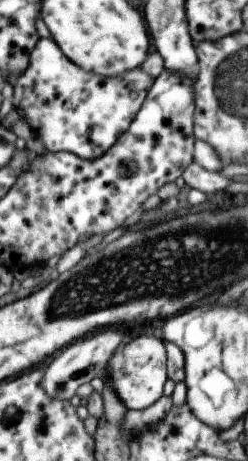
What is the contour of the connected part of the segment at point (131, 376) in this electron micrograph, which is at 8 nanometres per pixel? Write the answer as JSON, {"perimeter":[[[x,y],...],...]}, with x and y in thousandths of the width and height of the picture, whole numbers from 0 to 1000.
{"perimeter":[[[601,720],[532,735],[504,733],[427,783],[415,803],[427,816],[415,826],[444,831],[468,861],[484,863],[484,874],[512,889],[565,892],[653,859],[653,839],[677,822],[665,783],[661,742],[649,733],[621,731]]]}

